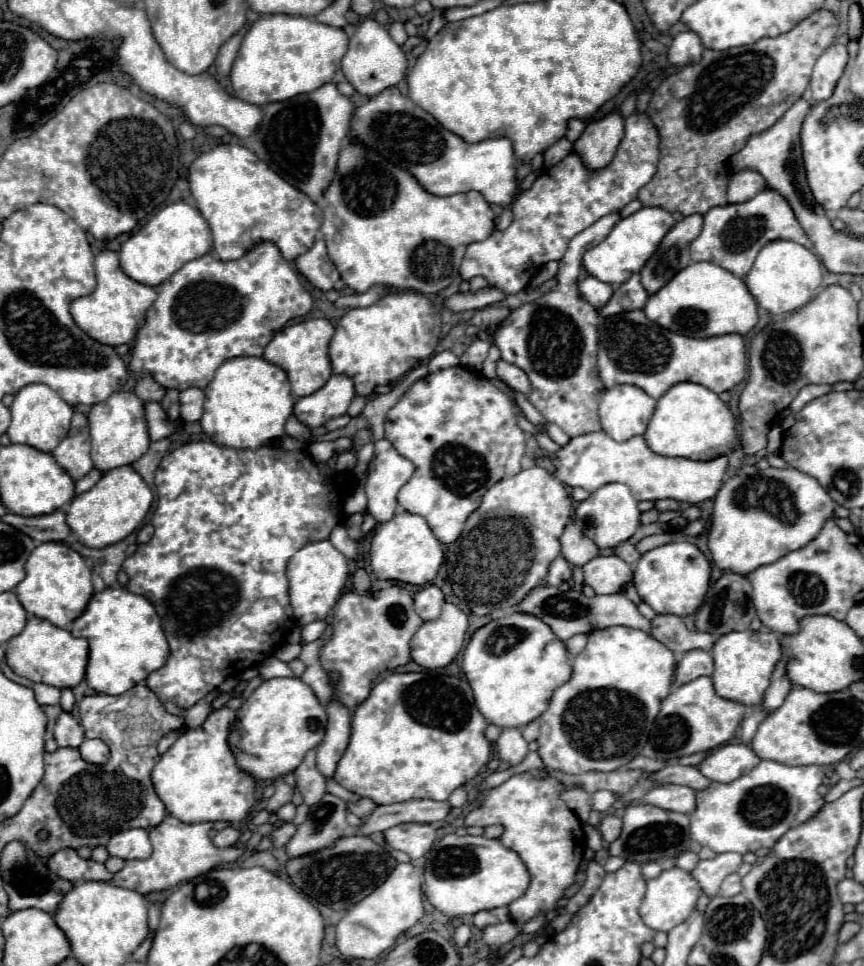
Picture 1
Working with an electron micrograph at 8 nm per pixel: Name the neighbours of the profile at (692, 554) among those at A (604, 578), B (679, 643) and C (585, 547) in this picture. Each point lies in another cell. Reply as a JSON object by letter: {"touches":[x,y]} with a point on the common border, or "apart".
{"A":{"touches":[632,574]},"B":{"touches":[671,614]},"C":"apart"}

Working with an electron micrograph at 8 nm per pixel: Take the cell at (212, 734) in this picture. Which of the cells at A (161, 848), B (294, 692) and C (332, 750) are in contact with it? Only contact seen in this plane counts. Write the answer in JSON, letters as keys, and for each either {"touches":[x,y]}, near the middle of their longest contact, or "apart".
{"A":{"touches":[188,823]},"B":{"touches":[233,752]},"C":"apart"}

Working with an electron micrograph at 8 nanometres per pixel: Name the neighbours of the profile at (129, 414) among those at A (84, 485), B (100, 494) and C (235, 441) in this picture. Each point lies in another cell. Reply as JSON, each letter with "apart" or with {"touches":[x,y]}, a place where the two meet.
{"A":{"touches":[98,471]},"B":{"touches":[117,467]},"C":"apart"}

